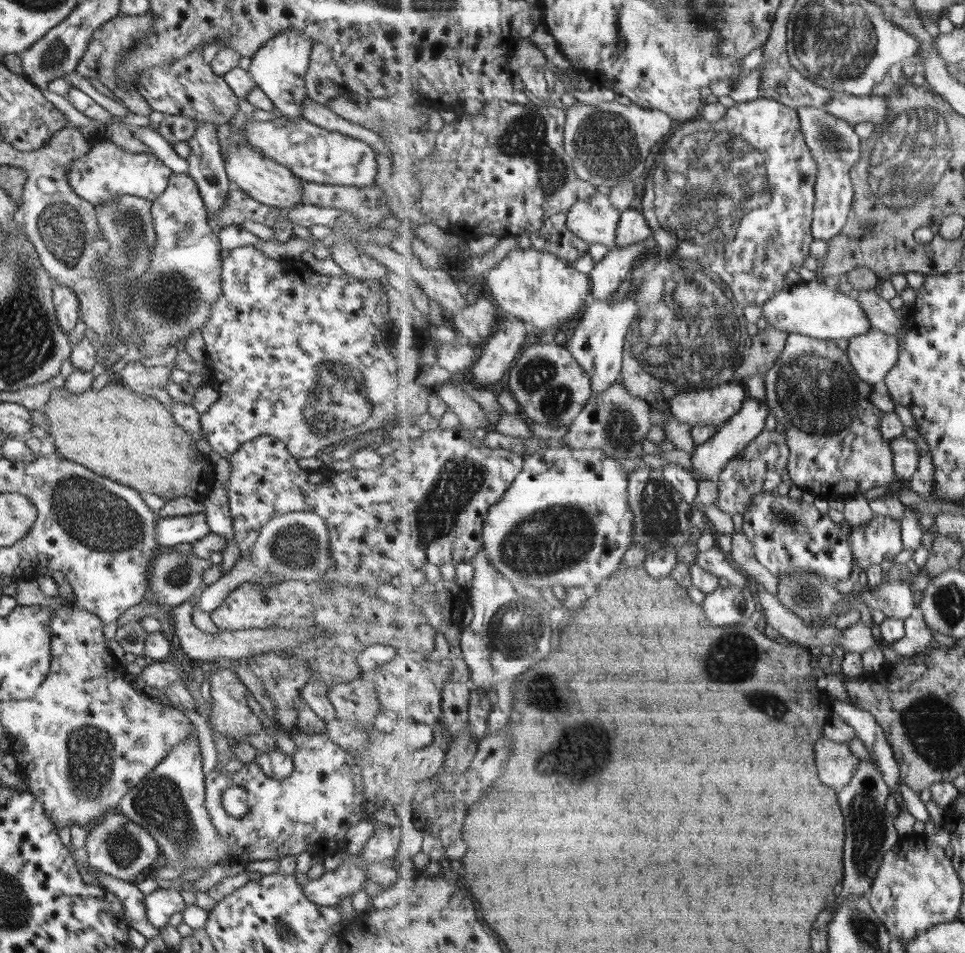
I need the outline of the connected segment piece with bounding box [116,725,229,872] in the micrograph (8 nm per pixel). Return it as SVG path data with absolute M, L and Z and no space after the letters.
M193 725L192 734L174 746L141 782L132 786L121 797L116 810L153 837L168 870L178 864L183 864L182 872L191 872L194 868L204 872L209 864L228 866L228 844L217 836L204 807L204 775Z

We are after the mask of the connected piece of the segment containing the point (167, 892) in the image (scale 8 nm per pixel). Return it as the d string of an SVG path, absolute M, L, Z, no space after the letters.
M157 888L151 894L144 895L144 905L148 923L159 930L167 924L171 914L184 908L183 899L173 888Z

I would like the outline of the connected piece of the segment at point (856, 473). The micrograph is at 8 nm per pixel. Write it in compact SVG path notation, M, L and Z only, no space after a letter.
M797 333L790 334L786 343L786 350L781 354L779 360L773 365L770 371L765 374L767 396L765 402L770 407L770 413L775 414L779 424L784 426L786 439L790 446L790 459L788 462L787 478L794 481L795 490L811 491L815 496L825 499L833 505L837 505L839 501L854 493L865 494L872 488L877 486L885 486L887 484L896 484L898 478L896 477L896 462L894 461L895 454L892 449L890 440L887 440L882 433L881 421L884 418L884 412L879 410L873 402L871 402L871 392L873 392L873 385L865 382L857 372L857 369L852 365L849 354L845 350L841 350L833 340L822 340L813 338L813 336L805 336Z

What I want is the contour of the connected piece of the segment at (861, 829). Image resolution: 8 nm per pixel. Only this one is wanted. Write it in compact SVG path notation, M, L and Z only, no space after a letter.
M862 761L859 771L848 785L840 791L841 808L845 808L847 818L847 846L845 846L845 890L847 894L866 895L877 878L884 856L894 848L899 840L895 828L895 818L887 810L887 800L892 793L884 781L882 772L874 763Z

